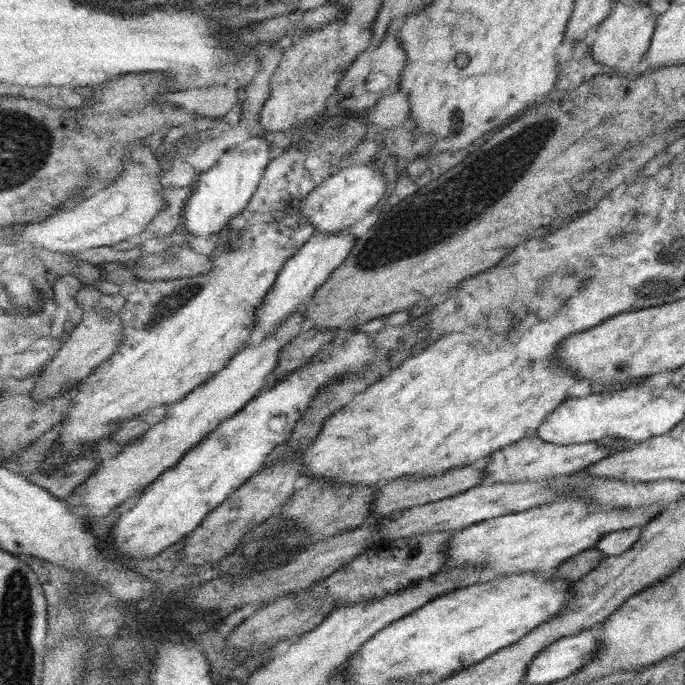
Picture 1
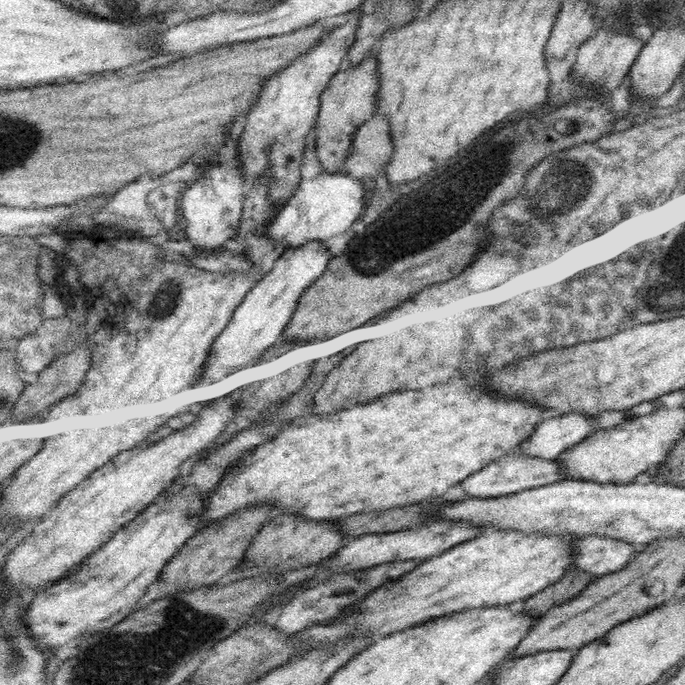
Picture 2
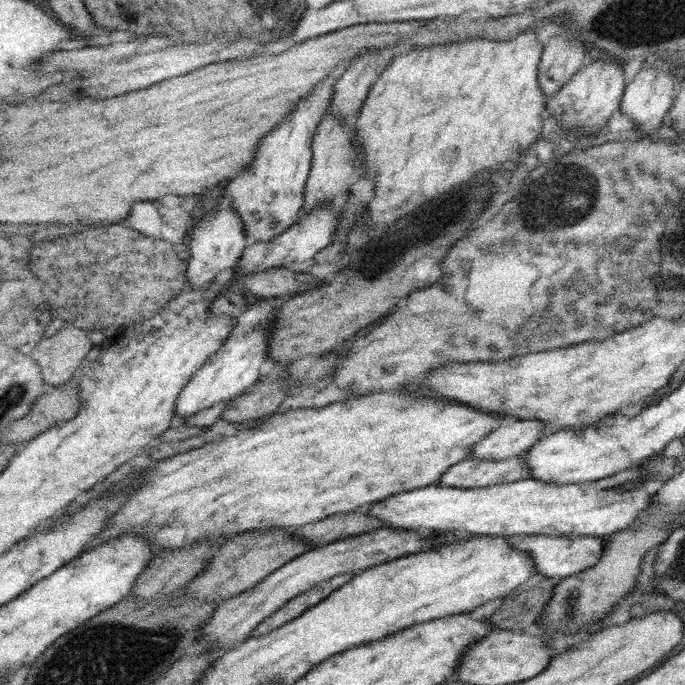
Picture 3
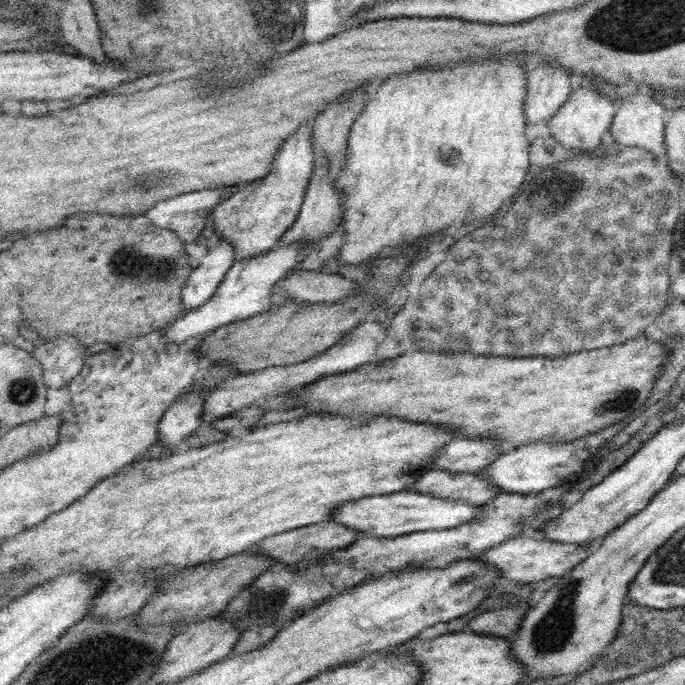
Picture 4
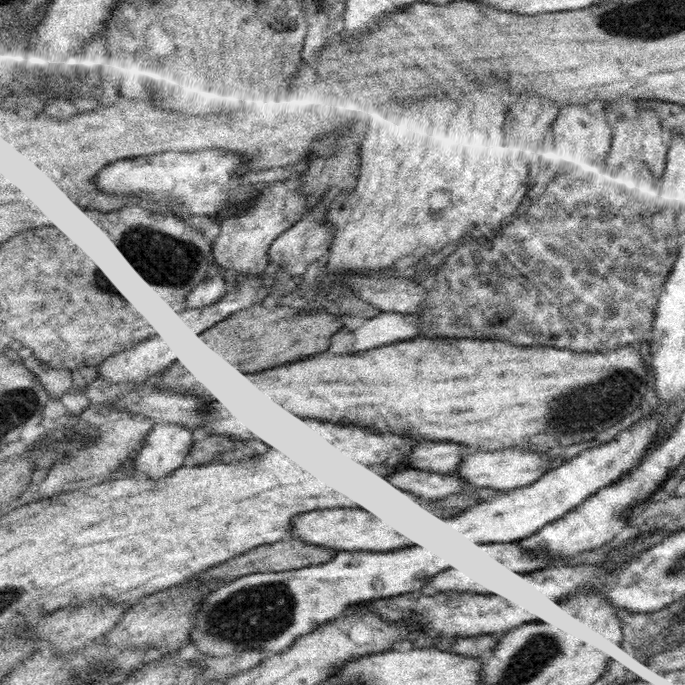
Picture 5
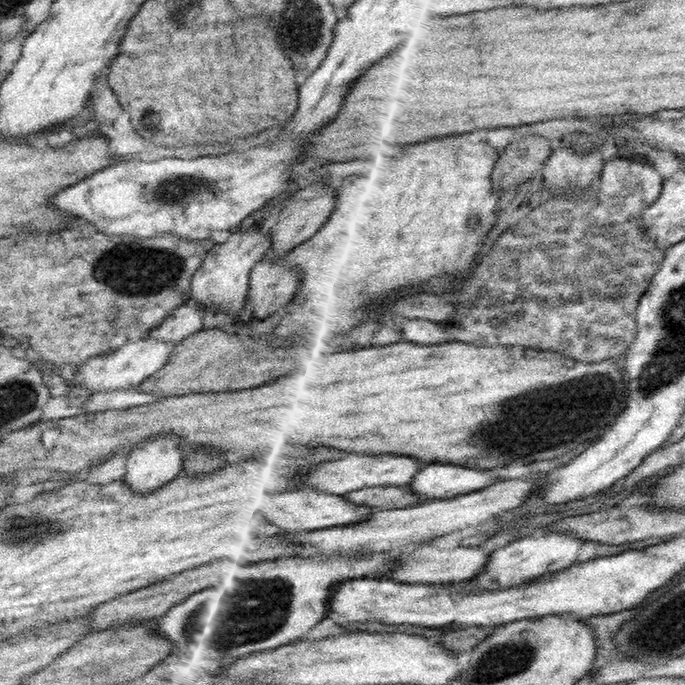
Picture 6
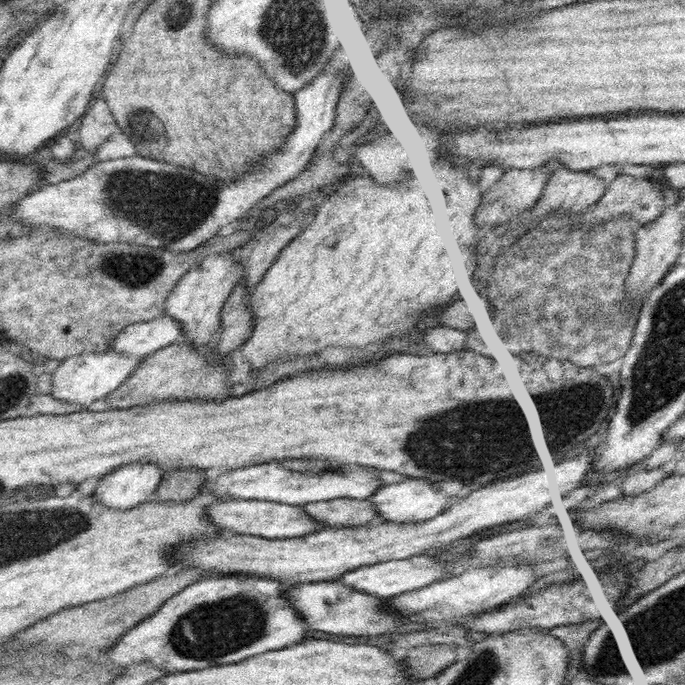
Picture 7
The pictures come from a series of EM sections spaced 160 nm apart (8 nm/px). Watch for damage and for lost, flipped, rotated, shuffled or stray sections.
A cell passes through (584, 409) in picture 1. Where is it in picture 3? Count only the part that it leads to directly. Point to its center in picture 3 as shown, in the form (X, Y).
(517, 438)

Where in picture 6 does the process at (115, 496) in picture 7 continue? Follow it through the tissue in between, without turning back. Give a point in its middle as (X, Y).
(152, 464)

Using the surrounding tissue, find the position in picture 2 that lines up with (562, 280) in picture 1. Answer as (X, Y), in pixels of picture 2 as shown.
(565, 290)

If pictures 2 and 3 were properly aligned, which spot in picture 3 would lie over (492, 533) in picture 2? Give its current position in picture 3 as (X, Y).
(488, 522)

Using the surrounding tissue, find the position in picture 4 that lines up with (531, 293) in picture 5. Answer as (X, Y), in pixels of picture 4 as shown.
(520, 302)

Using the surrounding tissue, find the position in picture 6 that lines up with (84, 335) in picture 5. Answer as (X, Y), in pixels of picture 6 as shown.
(86, 330)

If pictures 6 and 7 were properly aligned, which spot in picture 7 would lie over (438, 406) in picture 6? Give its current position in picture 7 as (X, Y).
(427, 415)

